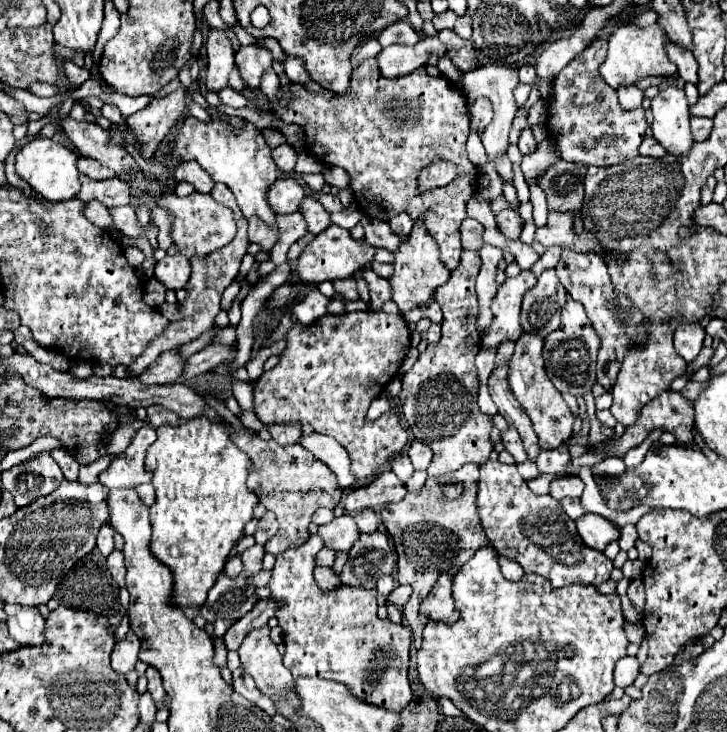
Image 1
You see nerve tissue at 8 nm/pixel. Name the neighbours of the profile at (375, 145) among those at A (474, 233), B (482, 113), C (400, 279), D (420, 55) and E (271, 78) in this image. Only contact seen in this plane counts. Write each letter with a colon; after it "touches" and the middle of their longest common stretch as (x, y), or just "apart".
A: touches (459, 233)
B: touches (468, 123)
C: touches (434, 241)
D: touches (398, 76)
E: touches (277, 99)

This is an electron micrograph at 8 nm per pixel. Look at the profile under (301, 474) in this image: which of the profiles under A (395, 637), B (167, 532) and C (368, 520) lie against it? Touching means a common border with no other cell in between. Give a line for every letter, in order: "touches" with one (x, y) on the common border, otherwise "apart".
A: touches (293, 546)
B: touches (250, 461)
C: apart

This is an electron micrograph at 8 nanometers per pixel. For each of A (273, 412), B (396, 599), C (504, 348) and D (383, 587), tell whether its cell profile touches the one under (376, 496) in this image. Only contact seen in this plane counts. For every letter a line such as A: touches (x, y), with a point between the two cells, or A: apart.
A: touches (381, 473)
B: apart
C: apart
D: apart

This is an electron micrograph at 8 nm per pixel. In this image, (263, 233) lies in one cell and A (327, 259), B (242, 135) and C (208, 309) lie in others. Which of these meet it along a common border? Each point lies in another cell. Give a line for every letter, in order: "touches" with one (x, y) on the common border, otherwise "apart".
A: apart
B: touches (263, 221)
C: touches (246, 231)

